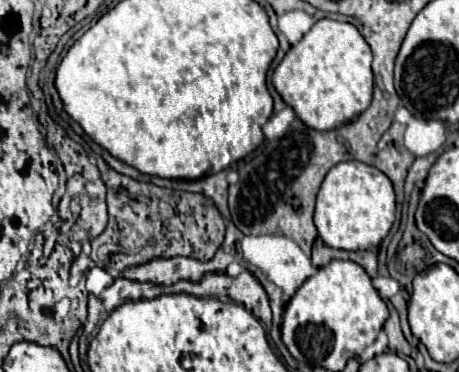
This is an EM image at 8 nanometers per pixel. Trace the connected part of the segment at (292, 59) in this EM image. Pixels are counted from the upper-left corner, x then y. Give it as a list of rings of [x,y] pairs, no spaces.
[[[323,18],[289,48],[273,70],[271,82],[309,128],[333,130],[351,122],[369,106],[373,94],[371,58],[371,48],[355,24]]]

